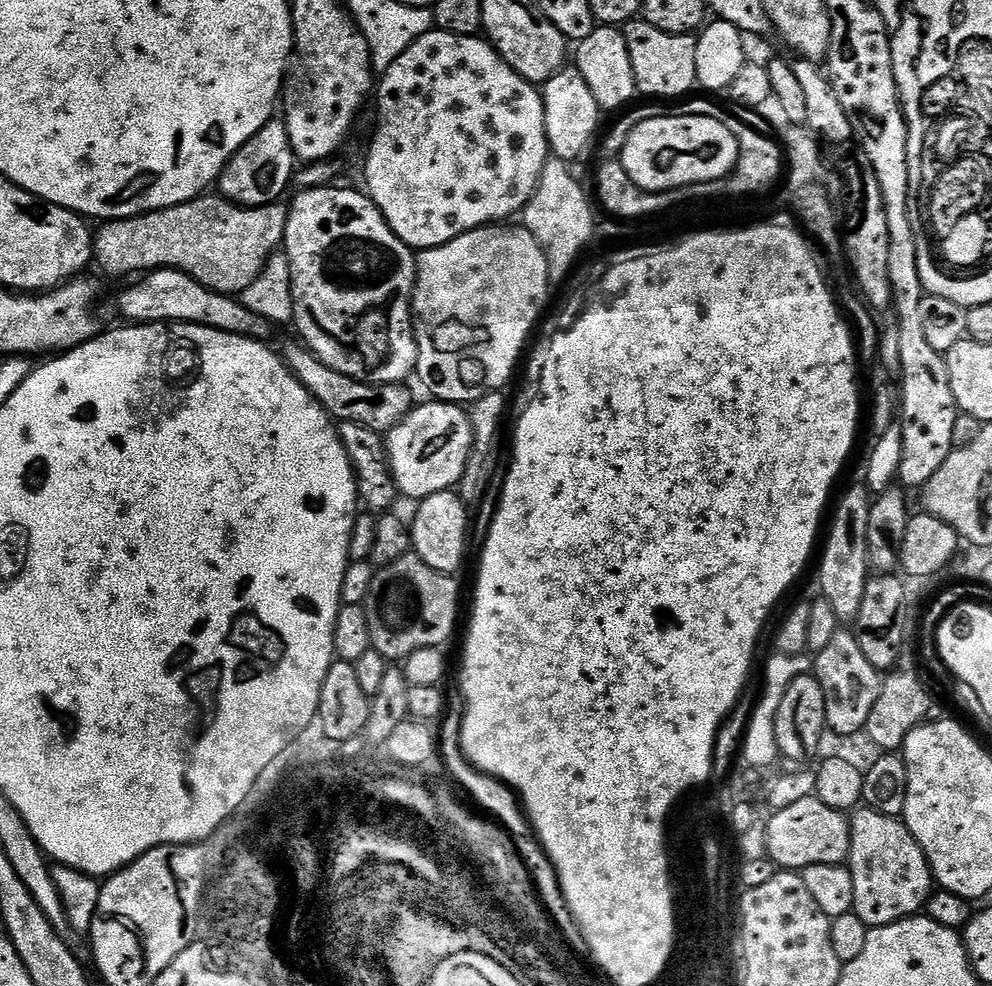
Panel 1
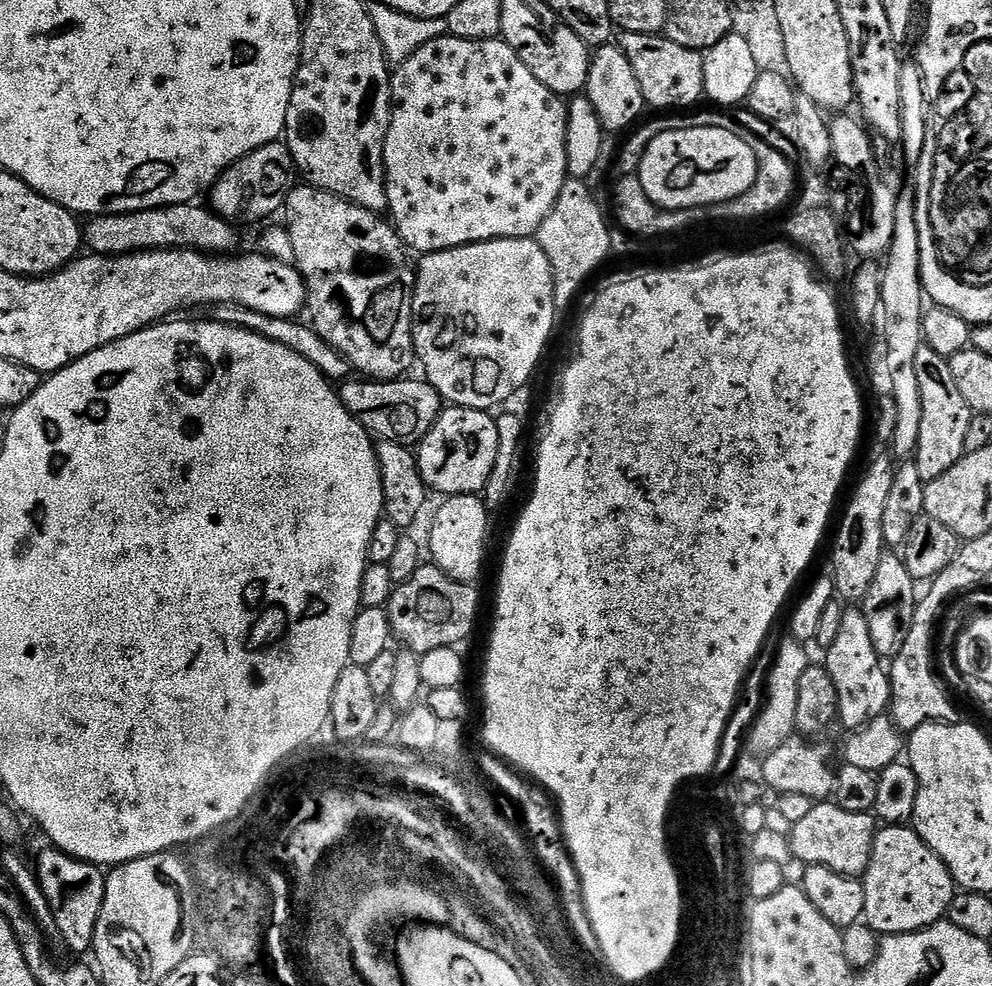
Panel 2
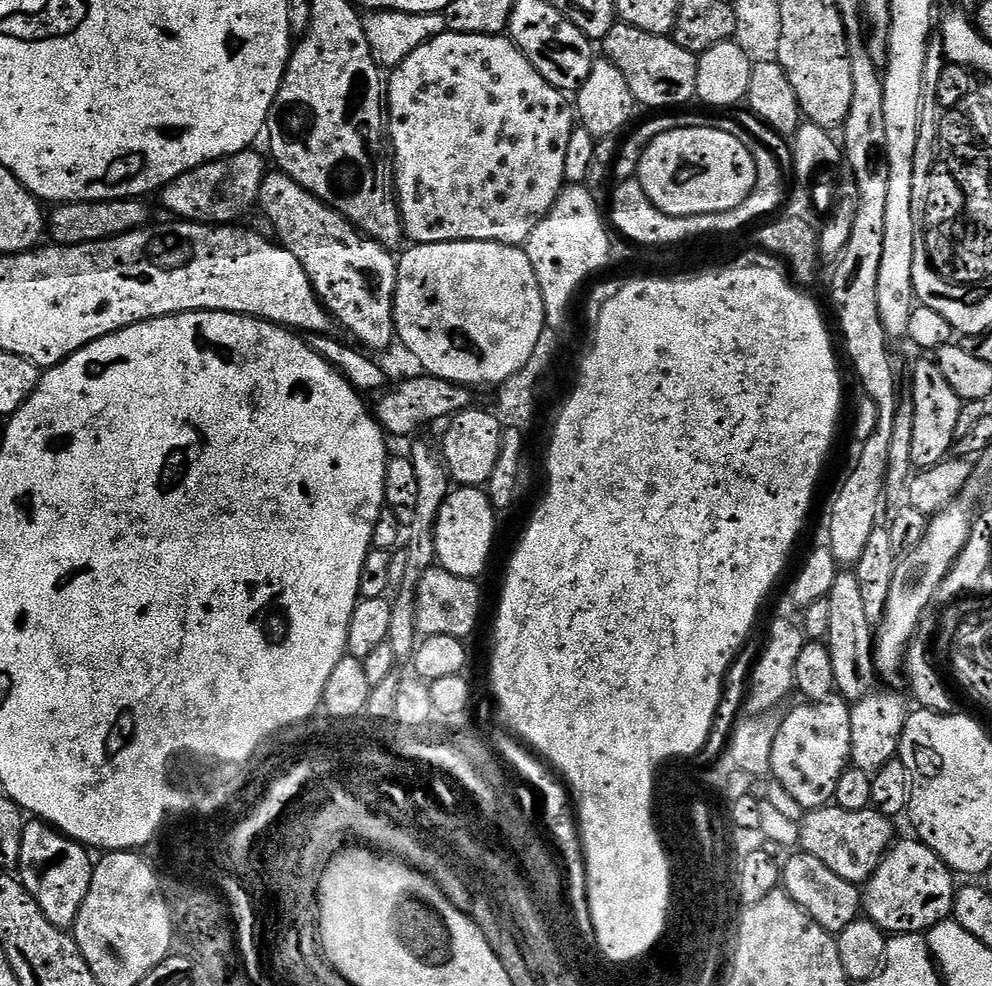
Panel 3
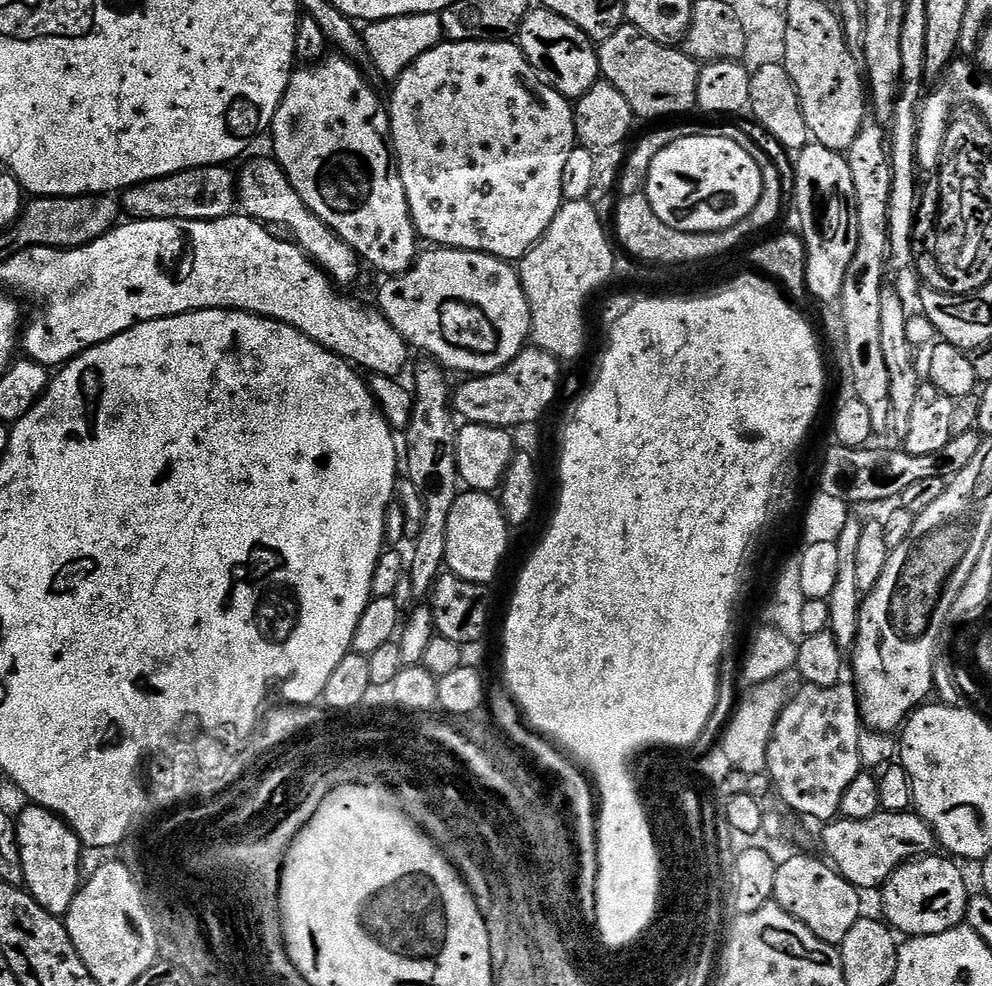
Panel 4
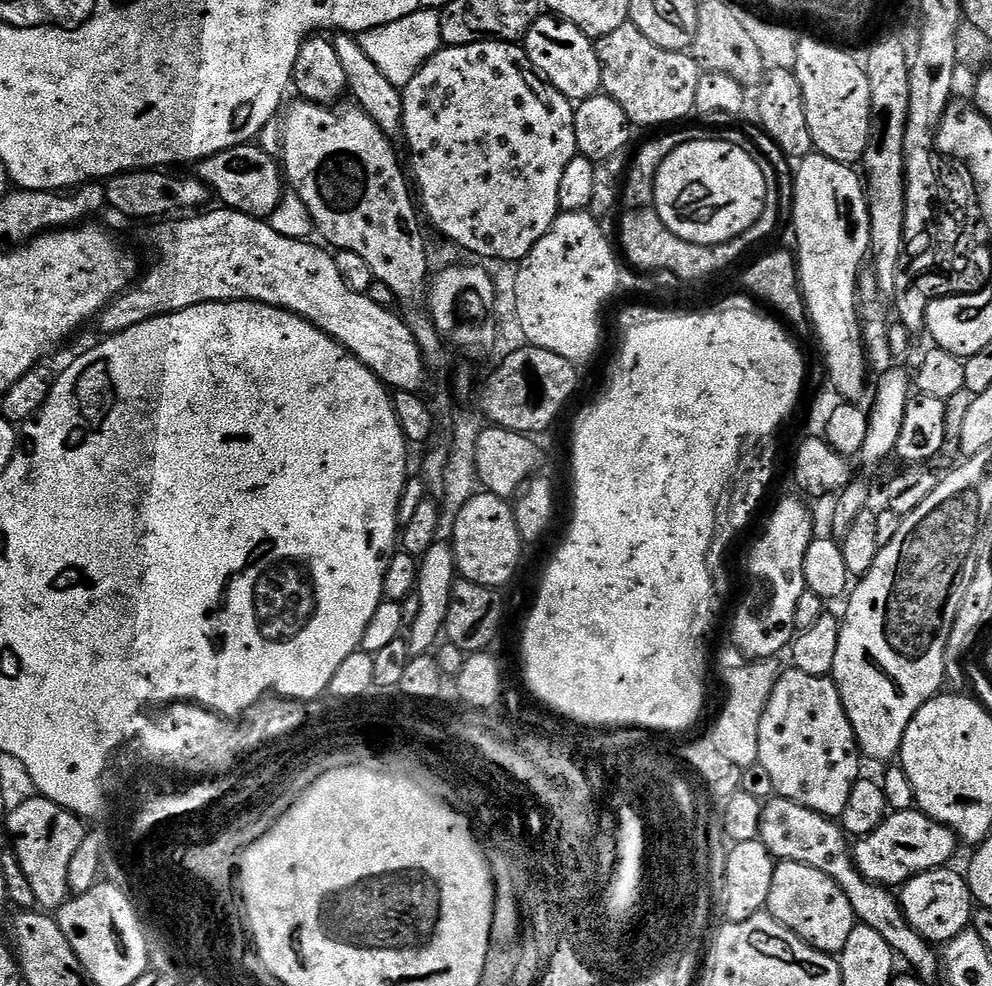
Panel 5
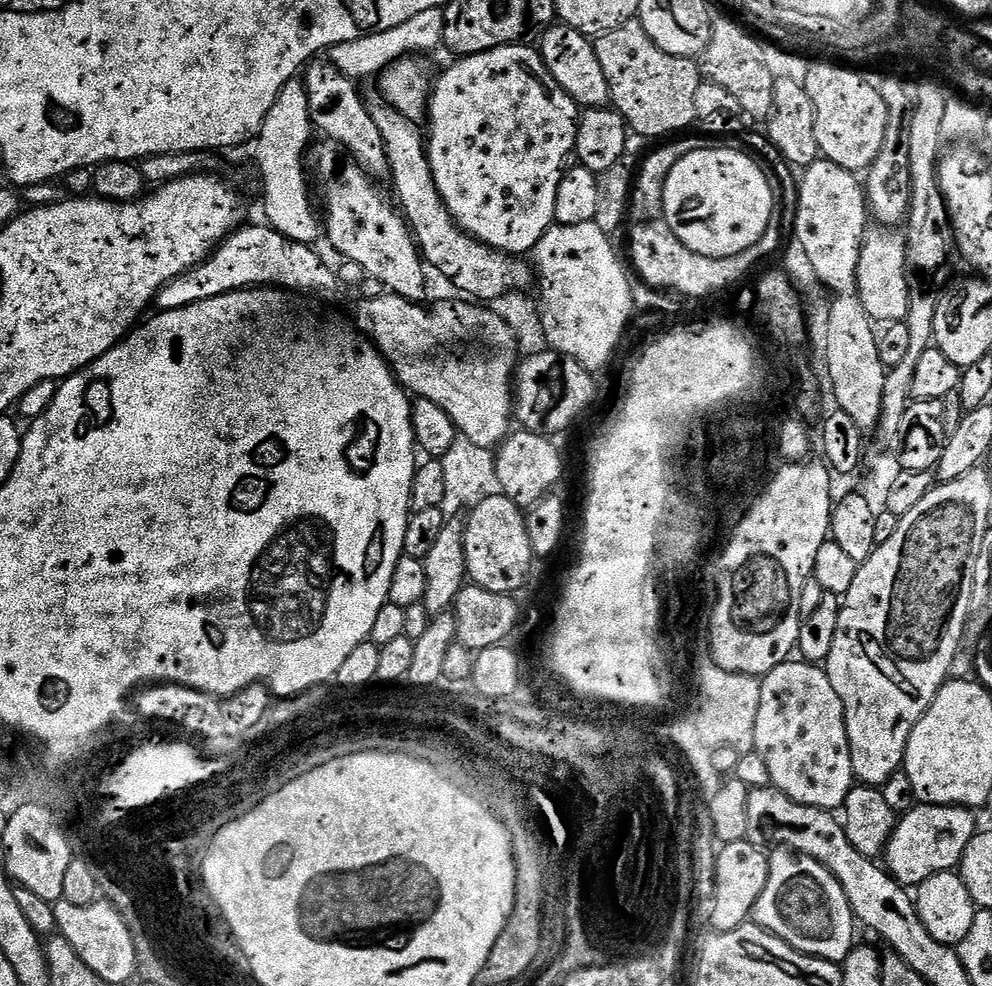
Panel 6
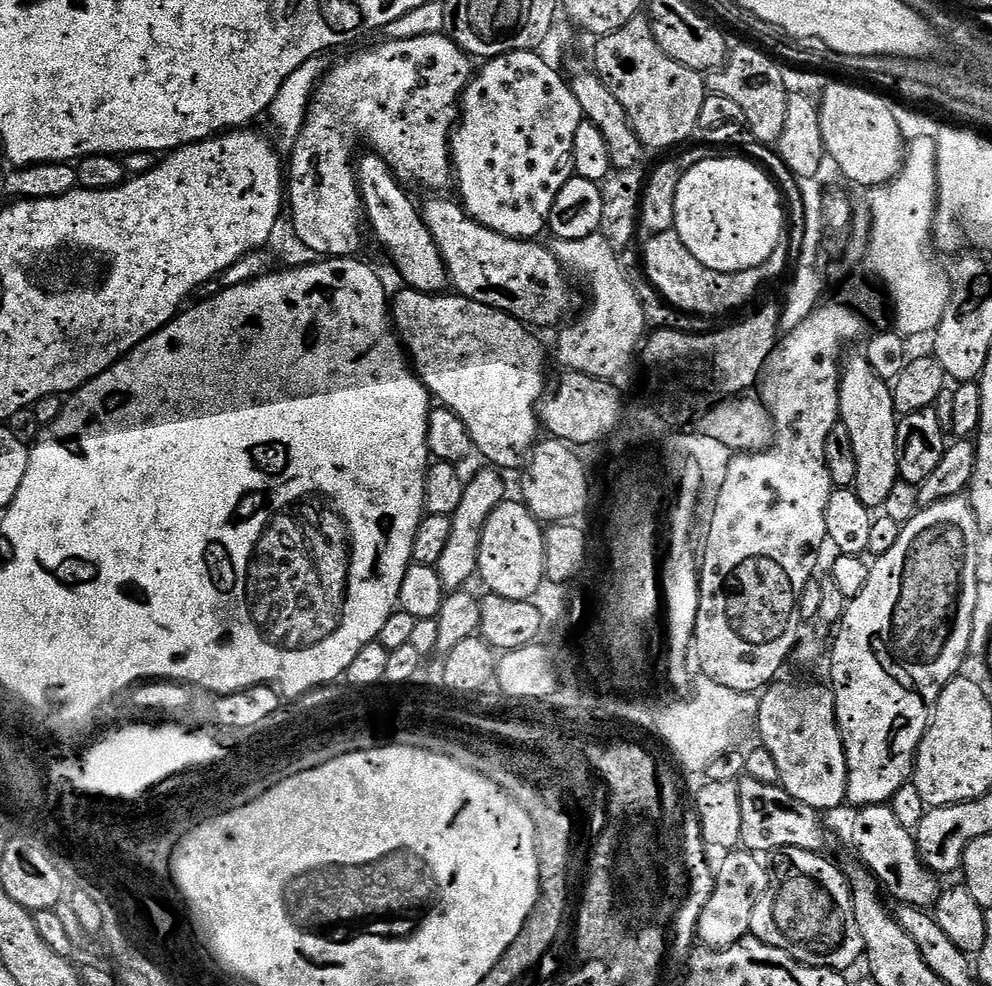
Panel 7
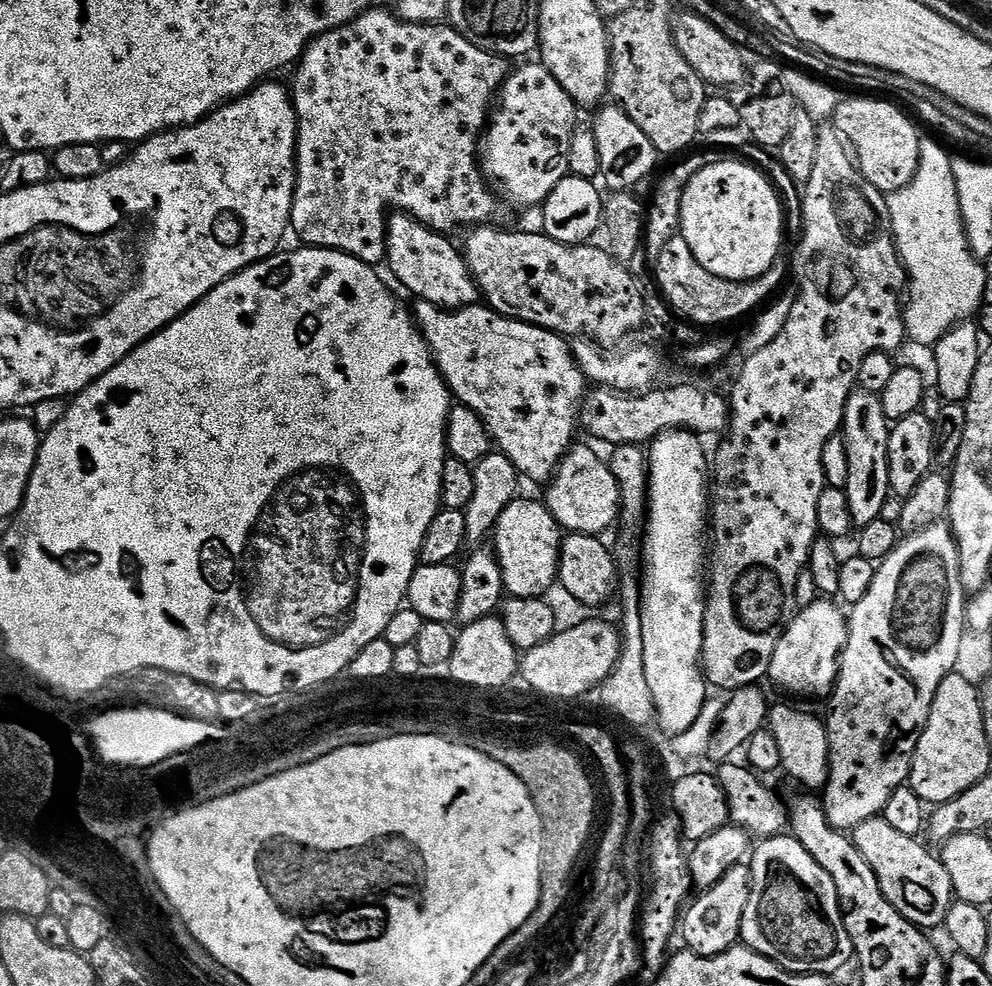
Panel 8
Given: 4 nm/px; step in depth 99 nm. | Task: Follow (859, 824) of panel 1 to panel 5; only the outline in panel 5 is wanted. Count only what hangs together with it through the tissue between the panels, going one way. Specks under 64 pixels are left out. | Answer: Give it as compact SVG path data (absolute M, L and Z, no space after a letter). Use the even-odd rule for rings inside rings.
M951 867L935 868L907 880L899 889L898 899L910 926L919 936L936 946L947 945L974 920L974 901L967 879Z

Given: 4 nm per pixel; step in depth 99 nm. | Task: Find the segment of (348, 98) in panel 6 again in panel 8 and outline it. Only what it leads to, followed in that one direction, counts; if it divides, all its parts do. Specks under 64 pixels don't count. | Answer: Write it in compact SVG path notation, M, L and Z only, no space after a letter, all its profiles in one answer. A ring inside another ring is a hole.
M393 211L386 220L386 239L386 268L406 291L413 292L416 300L425 300L441 310L469 308L471 304L481 303L480 289L472 279L468 263L461 249L457 245L455 248L447 235L419 224L405 212Z

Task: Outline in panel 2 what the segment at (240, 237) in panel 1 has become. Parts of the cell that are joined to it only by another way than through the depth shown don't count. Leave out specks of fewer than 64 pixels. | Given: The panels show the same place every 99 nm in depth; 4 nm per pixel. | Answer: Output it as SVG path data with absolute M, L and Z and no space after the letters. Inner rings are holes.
M195 203L172 204L169 208L147 208L141 212L106 212L102 216L93 216L87 221L82 232L82 240L98 256L114 256L133 250L151 250L161 246L187 246L197 250L232 250L236 244L236 232L233 225L216 215L207 207L195 208Z

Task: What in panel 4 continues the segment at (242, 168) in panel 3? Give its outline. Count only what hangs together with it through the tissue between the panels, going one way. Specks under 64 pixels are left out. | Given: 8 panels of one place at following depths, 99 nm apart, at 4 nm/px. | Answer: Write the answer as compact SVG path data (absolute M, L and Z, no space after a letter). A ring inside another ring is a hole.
M212 164L208 168L191 168L185 172L179 172L178 174L170 174L169 176L163 176L157 180L151 180L145 184L135 184L133 188L124 189L122 195L119 197L120 207L123 215L128 220L217 220L218 218L226 218L227 216L233 215L238 208L238 193L236 190L236 178L237 173L231 172L231 167L221 166L219 164Z

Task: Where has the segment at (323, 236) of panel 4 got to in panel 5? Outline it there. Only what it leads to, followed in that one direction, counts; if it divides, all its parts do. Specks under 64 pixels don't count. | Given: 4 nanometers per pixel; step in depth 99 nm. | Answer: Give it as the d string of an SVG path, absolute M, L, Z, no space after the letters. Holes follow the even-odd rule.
M256 142L222 150L210 158L199 161L195 168L196 179L201 180L211 189L215 199L223 207L233 208L235 212L247 216L257 218L271 216L286 188L286 181L277 157L265 152Z

